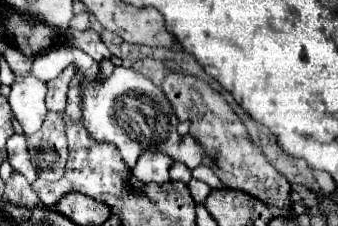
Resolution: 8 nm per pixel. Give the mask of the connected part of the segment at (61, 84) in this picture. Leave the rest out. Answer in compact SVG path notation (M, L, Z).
M68 66L56 80L48 82L48 94L46 94L46 106L48 110L62 112L66 108L66 94L68 94L68 84L74 76L76 68Z

